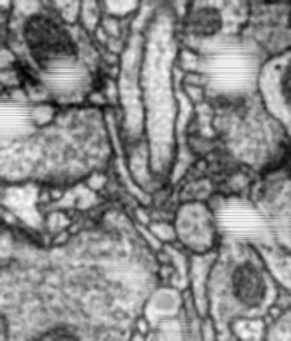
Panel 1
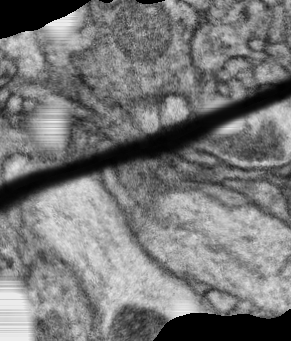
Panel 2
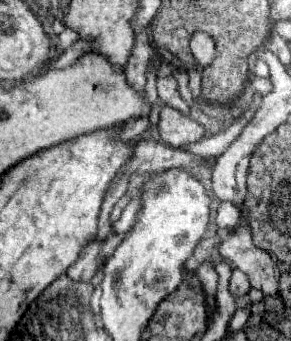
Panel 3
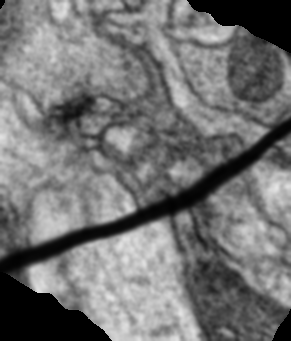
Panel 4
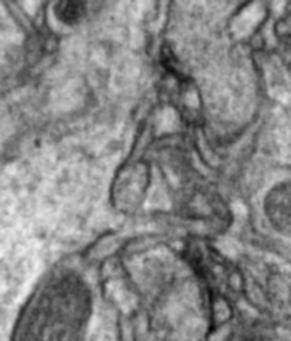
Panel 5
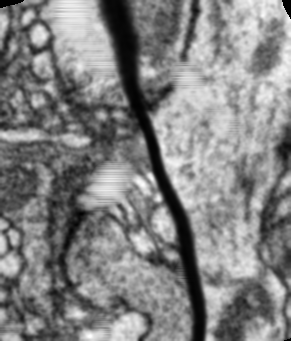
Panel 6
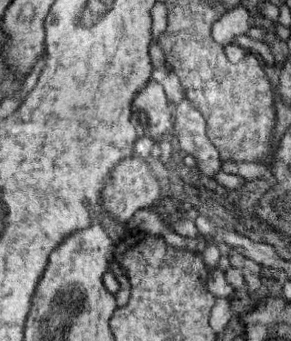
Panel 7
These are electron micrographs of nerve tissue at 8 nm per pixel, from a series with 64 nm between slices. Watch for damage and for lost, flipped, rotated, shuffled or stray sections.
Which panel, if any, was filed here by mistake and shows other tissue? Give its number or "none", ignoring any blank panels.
1

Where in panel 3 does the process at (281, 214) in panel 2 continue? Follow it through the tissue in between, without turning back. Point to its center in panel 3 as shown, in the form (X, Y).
(91, 258)

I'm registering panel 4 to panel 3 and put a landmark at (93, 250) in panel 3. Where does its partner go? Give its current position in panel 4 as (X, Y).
(181, 235)

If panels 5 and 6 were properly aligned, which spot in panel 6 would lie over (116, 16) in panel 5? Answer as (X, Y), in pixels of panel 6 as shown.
(213, 309)

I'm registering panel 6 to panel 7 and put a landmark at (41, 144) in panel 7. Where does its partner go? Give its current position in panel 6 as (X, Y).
(232, 163)

